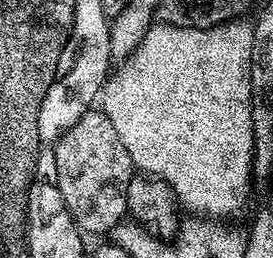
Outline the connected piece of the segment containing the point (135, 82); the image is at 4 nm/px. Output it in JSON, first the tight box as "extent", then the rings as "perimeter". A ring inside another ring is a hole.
{"extent":[100,25,254,221],"perimeter":[[[243,25],[209,32],[157,30],[150,34],[150,38],[142,38],[142,43],[134,50],[134,54],[119,66],[122,68],[118,72],[115,70],[113,75],[107,78],[100,92],[101,114],[106,115],[108,121],[112,121],[112,129],[116,129],[116,137],[124,141],[124,149],[128,149],[128,157],[134,162],[135,168],[143,176],[166,182],[173,189],[177,202],[183,208],[186,206],[191,216],[205,217],[210,221],[230,221],[233,215],[240,214],[246,207],[254,166],[254,126],[250,108],[250,66],[253,48],[254,29],[246,30]]]}

